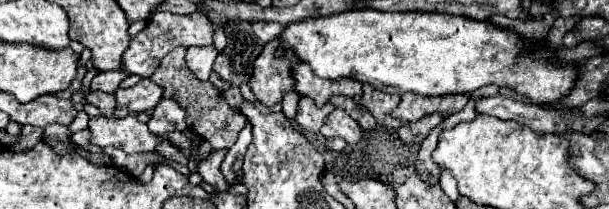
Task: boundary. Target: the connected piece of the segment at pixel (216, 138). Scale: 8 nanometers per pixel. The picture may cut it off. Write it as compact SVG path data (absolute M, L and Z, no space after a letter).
M186 48L172 50L170 56L166 56L160 62L158 72L154 76L150 76L150 80L156 82L156 84L160 84L164 88L164 94L168 94L172 100L176 100L186 110L186 124L188 124L188 128L192 132L200 134L202 140L210 142L214 150L230 148L230 144L236 142L238 132L244 128L246 116L240 110L230 108L226 104L226 100L222 98L222 94L210 82L198 82L198 80L194 80L194 74L190 74L190 70L186 68L184 54L186 54Z

